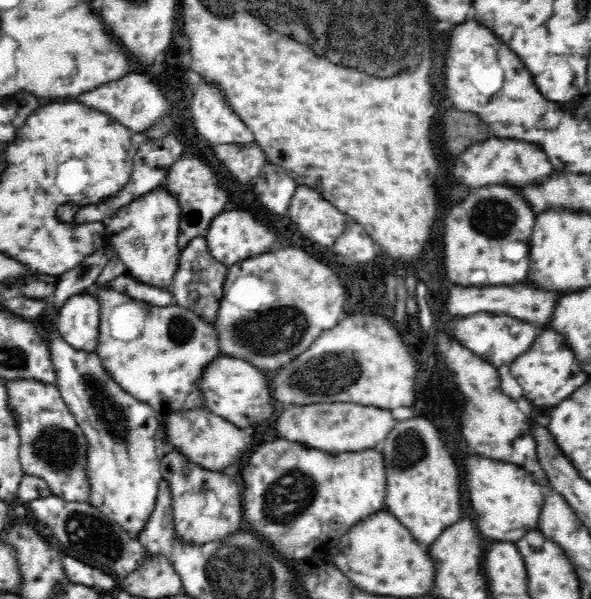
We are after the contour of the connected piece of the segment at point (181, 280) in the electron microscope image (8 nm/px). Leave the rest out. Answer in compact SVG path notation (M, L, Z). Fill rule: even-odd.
M204 237L189 242L181 261L182 264L174 273L170 286L177 304L196 311L206 321L214 321L218 316L218 310L220 310L220 300L224 296L224 282L228 266L214 258Z

